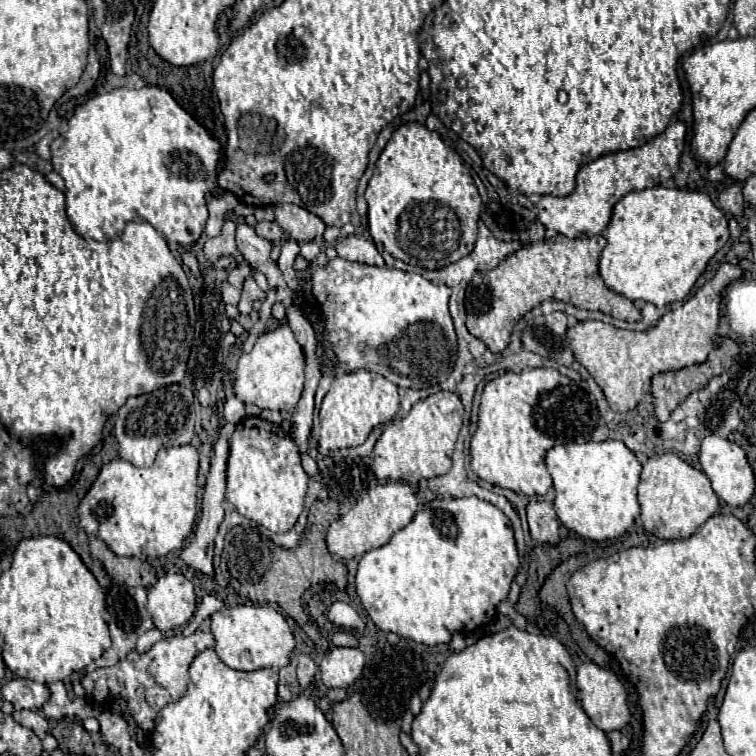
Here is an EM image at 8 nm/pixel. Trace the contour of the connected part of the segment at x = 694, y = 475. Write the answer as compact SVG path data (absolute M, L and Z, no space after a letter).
M666 453L660 457L650 457L642 465L642 475L640 475L640 485L638 485L638 501L642 507L642 523L648 533L652 533L658 539L688 539L692 537L704 523L710 519L718 507L720 507L720 497L714 493L710 487L710 479L704 475L704 471L694 469L686 461L682 461L676 454L684 453Z

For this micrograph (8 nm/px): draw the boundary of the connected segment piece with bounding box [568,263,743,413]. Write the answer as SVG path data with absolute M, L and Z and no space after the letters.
M720 265L712 281L700 287L680 309L678 305L678 311L668 311L658 325L646 331L626 331L604 321L582 321L568 329L568 341L574 357L602 387L612 411L624 413L634 409L650 391L652 375L706 361L720 321L720 293L732 281L740 279L742 274L738 265Z

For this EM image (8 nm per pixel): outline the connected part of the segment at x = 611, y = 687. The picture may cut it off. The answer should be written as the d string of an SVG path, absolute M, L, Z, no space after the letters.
M588 661L588 663L578 665L576 683L578 683L578 701L580 701L582 709L588 713L588 717L592 719L592 723L596 723L596 727L610 733L610 731L622 729L630 723L632 715L630 715L630 707L628 707L628 693L616 673L602 669L596 663Z

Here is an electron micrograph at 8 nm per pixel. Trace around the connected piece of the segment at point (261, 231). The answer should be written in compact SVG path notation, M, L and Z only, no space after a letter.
M268 221L256 223L254 229L256 229L256 233L258 233L260 237L264 237L264 239L268 239L268 241L272 241L272 243L278 243L278 241L282 239L282 235L284 235L282 229L278 227L278 223L268 223Z

